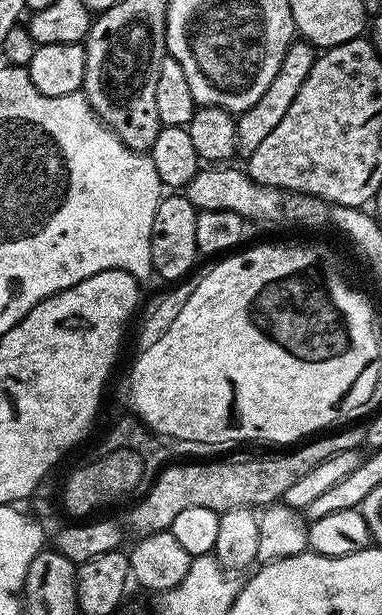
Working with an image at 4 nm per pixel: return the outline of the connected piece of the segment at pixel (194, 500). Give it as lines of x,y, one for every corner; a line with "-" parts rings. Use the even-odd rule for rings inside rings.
366,424
350,425
324,432
298,447
275,451
272,457
235,457
232,461
211,461
208,465
171,465
168,469
160,468
159,478
152,483
147,498
127,517
131,529
140,538
170,530
173,519
177,519
177,514
186,511
188,507
209,507
220,514
230,509
272,505
283,498
285,491
289,491
297,479
313,471
317,463
325,463
325,459
337,455
337,451
359,449
366,442

